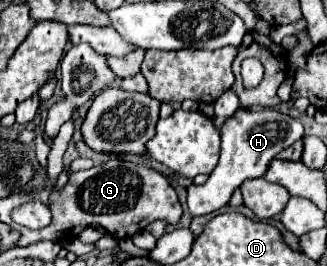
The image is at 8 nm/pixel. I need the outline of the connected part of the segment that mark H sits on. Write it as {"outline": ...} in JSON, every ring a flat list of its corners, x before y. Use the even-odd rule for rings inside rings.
{"outline":[[264,109,264,111,240,111,234,117,230,117,222,129,222,151,220,161,216,169,210,173,208,181,204,185,190,185,188,187,188,209,190,215,206,215,220,207,224,207,234,189,242,185,244,179,262,177,266,173,268,163,286,147,290,147,294,141,302,139,304,127,298,119,292,119,276,109]]}

